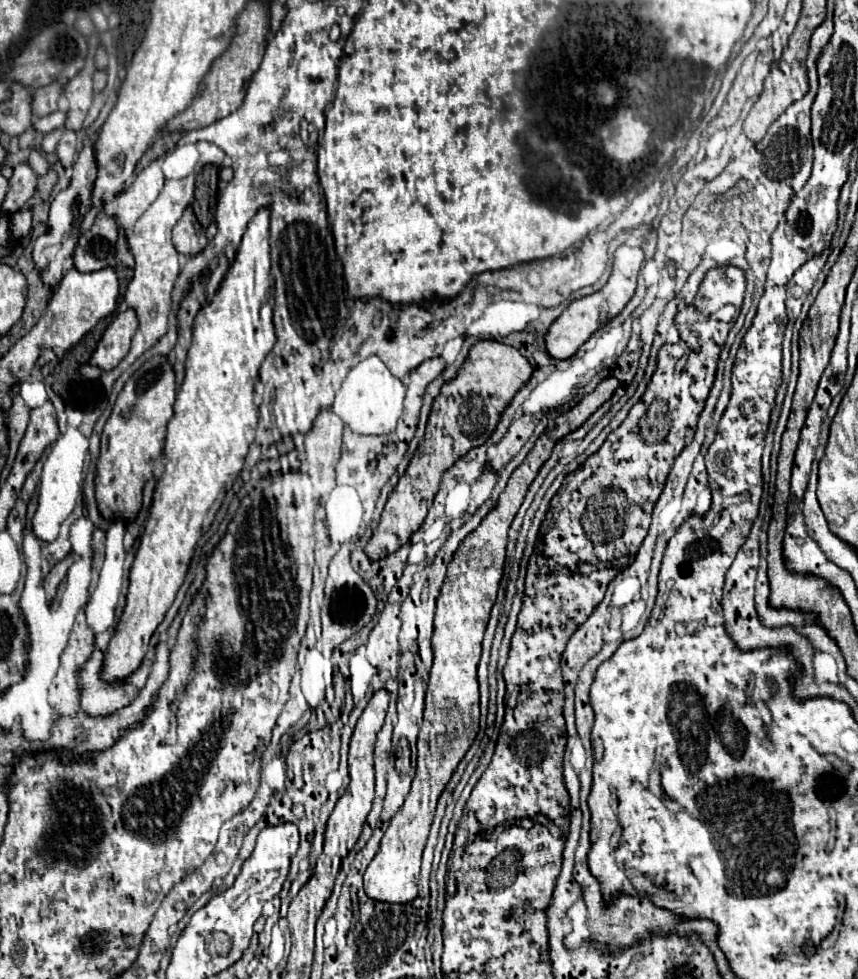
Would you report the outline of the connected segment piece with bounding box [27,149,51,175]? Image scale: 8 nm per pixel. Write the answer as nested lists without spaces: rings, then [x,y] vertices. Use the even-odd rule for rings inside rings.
[[[36,149],[31,152],[27,163],[38,175],[45,175],[51,167],[46,158]]]

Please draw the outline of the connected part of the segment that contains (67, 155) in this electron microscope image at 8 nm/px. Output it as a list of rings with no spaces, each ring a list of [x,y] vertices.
[[[64,131],[58,147],[56,147],[56,155],[62,163],[62,167],[70,167],[76,155],[76,133],[74,131]]]

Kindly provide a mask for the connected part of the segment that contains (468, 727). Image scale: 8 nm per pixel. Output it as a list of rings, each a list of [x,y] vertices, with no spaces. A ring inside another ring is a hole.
[[[604,379],[598,383],[598,387],[592,393],[584,395],[584,399],[578,405],[558,415],[556,425],[538,437],[532,451],[514,469],[512,477],[508,479],[506,489],[498,497],[498,505],[482,519],[482,523],[472,533],[464,537],[464,541],[452,555],[452,561],[448,563],[446,579],[440,589],[440,597],[436,599],[434,637],[432,637],[434,663],[430,669],[430,679],[428,679],[428,689],[426,689],[424,721],[418,733],[416,775],[412,779],[412,789],[404,805],[392,817],[380,841],[378,851],[364,873],[364,891],[374,901],[408,903],[416,899],[422,849],[428,839],[428,831],[434,819],[438,797],[444,791],[446,783],[450,781],[460,759],[464,757],[464,753],[470,749],[472,741],[476,739],[478,719],[480,719],[478,679],[476,679],[480,643],[482,643],[488,617],[490,617],[490,609],[496,601],[496,591],[502,579],[508,527],[518,507],[522,505],[524,493],[528,491],[528,485],[538,475],[538,469],[542,467],[542,463],[550,457],[552,447],[562,437],[578,429],[604,401],[608,401],[618,385],[620,385],[618,379]]]

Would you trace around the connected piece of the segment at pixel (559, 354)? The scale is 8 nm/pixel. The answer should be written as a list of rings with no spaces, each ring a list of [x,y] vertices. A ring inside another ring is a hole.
[[[620,245],[614,251],[614,263],[612,263],[612,273],[610,279],[606,281],[606,285],[592,293],[586,295],[582,299],[572,301],[562,313],[560,317],[550,325],[548,333],[546,333],[546,349],[554,359],[570,359],[576,349],[600,327],[604,327],[604,323],[608,323],[612,317],[616,317],[624,305],[630,301],[630,297],[636,291],[636,279],[638,279],[638,271],[640,265],[644,261],[644,253],[638,247],[628,247],[628,245]]]

